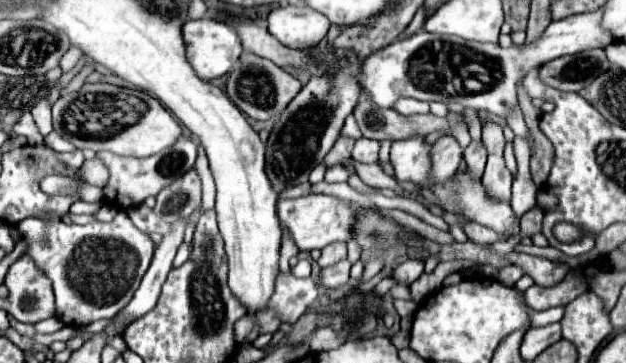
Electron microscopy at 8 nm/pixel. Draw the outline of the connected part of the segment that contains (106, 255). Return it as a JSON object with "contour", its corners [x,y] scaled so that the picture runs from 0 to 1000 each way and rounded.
{"contour":[[[195,579],[176,617],[157,606],[137,623],[102,612],[73,617],[61,601],[42,601],[26,628],[45,672],[42,700],[83,777],[89,876],[118,904],[141,898],[150,882],[182,876],[214,815],[246,700],[240,650],[224,639]]]}

